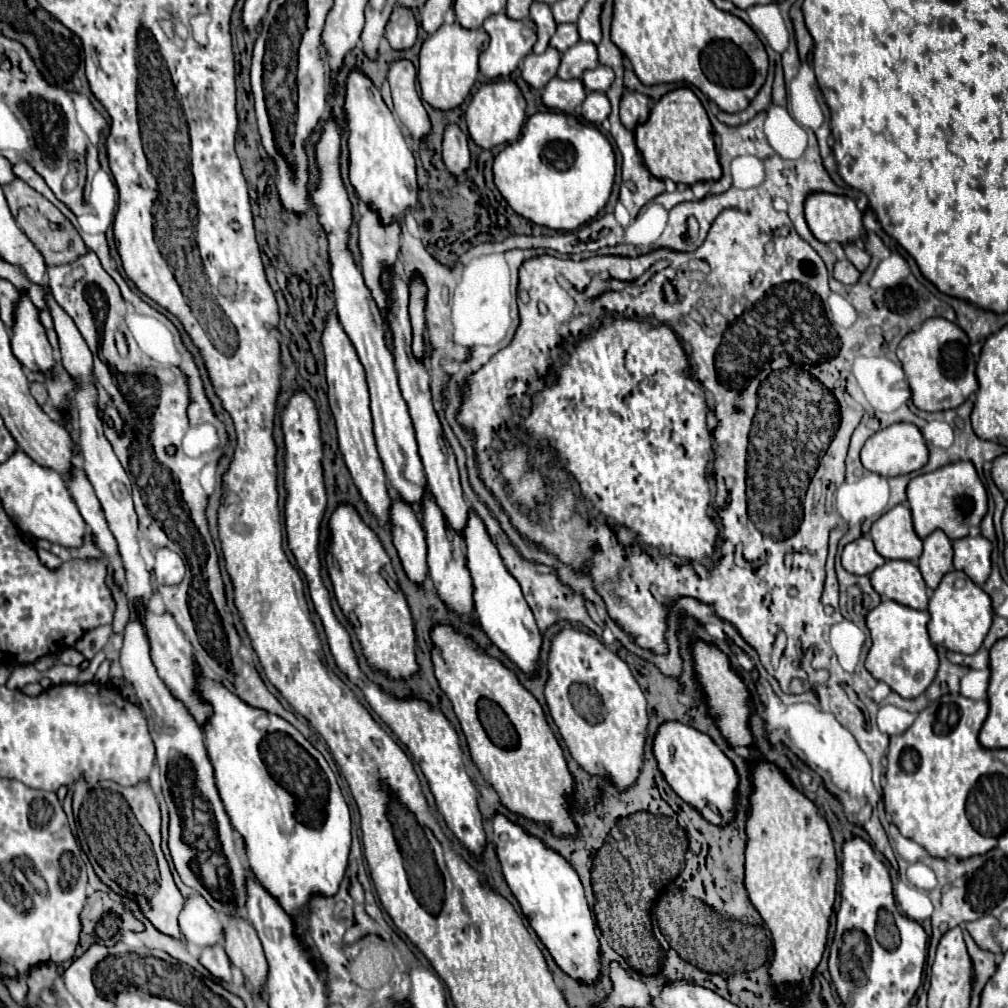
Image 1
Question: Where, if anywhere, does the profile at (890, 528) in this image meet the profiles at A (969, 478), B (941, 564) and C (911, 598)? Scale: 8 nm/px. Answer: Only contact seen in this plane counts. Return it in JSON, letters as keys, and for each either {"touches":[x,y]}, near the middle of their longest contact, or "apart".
{"A":{"touches":[912,521]},"B":{"touches":[922,551]},"C":{"touches":[902,558]}}

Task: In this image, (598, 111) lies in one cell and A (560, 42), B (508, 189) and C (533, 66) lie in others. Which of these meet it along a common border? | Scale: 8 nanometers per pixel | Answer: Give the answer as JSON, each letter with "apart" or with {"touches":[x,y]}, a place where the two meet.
{"A":"apart","B":{"touches":[588,122]},"C":"apart"}

